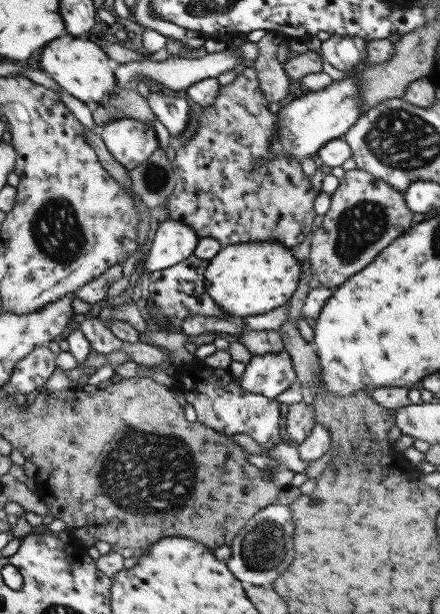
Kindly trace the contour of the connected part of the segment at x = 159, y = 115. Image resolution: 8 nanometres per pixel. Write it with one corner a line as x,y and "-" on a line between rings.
150,92
145,100
155,119
169,134
177,136
185,129
188,110
185,98

